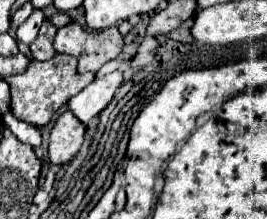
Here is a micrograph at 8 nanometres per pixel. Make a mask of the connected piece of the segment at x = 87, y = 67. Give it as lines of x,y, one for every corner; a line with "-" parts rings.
71,22
57,30
53,48
59,54
71,54
79,60
79,72
99,72
99,68
117,58
123,48
123,36
117,28
101,32
83,30
81,24

